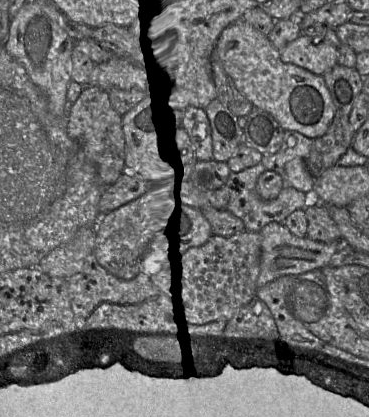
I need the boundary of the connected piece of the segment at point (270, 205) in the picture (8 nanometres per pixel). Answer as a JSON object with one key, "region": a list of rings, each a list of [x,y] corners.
{"region":[[[258,164],[239,173],[230,174],[225,181],[227,186],[239,190],[232,191],[226,206],[226,210],[239,217],[242,221],[247,215],[252,221],[256,221],[261,224],[261,227],[272,221],[282,223],[285,218],[295,210],[304,210],[309,201],[308,193],[299,191],[288,184],[284,185],[275,199],[263,200],[258,193],[256,193],[256,181],[260,173],[262,173],[264,170],[266,170],[266,168],[263,165]]]}

